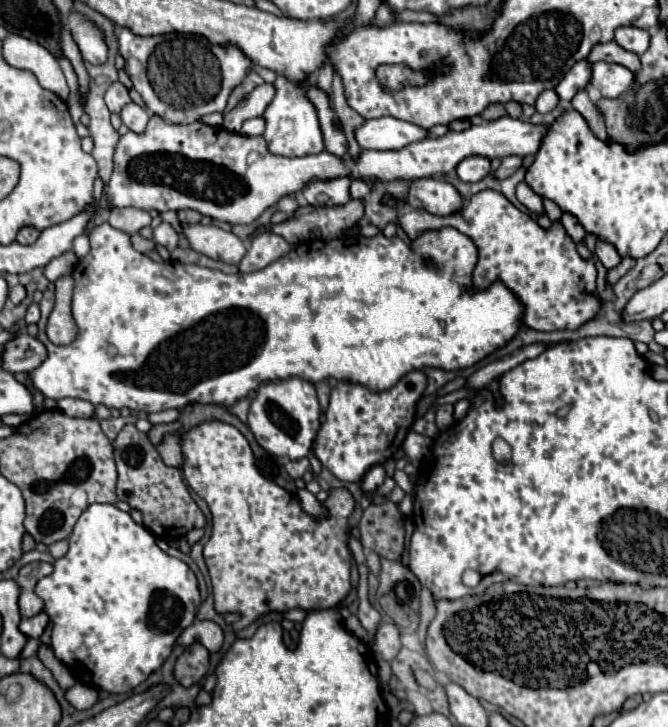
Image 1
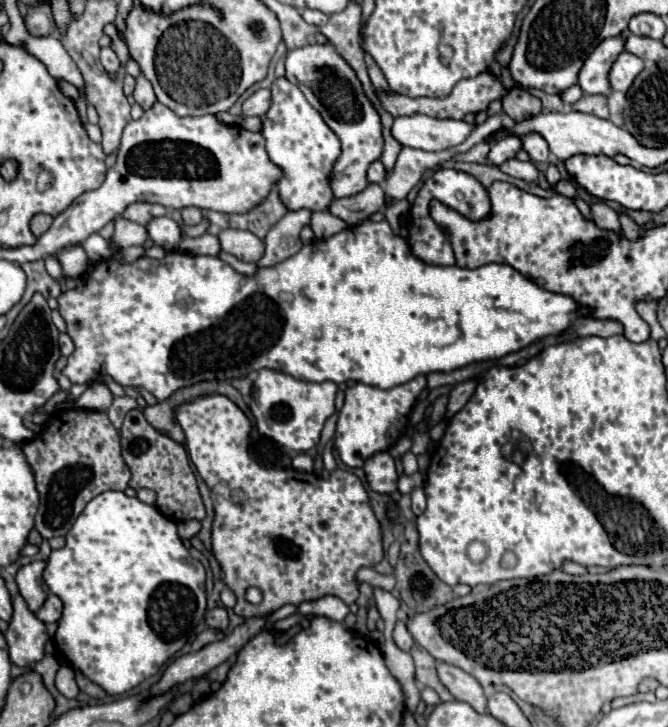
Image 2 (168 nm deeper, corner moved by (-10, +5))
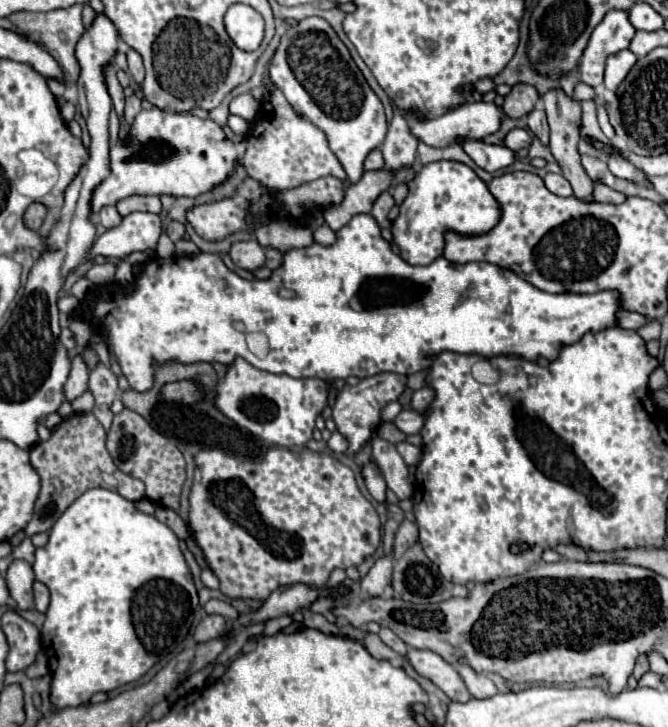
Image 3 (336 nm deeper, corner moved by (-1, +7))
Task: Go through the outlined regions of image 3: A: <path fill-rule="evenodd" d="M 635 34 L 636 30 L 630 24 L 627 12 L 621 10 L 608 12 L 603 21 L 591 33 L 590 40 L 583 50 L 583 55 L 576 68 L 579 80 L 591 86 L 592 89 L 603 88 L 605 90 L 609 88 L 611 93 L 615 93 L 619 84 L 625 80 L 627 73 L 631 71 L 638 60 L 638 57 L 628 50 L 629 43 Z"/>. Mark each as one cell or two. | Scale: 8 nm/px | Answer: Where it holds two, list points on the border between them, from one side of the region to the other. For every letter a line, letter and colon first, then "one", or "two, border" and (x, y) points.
A: two, border (627, 49), (611, 53), (605, 59), (603, 87)

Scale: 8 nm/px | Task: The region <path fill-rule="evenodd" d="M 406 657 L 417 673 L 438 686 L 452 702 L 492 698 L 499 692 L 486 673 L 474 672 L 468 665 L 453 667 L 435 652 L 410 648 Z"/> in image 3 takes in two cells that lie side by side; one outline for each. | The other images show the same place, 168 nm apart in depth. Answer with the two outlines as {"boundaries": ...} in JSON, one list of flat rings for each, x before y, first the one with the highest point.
{"boundaries":[[[410,648,406,657,413,669,438,686,452,702,469,702,471,694,458,669,429,650]],[[459,665,457,669,472,698,492,698,499,692,496,684,490,680,486,673,474,672,468,665]]]}

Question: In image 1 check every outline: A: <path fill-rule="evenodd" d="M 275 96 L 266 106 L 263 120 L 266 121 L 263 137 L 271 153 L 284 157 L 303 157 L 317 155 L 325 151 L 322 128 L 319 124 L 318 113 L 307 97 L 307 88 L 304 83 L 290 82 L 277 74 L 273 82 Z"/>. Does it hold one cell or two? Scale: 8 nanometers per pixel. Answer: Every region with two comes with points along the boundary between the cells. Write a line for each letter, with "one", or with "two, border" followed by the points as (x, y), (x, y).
A: one

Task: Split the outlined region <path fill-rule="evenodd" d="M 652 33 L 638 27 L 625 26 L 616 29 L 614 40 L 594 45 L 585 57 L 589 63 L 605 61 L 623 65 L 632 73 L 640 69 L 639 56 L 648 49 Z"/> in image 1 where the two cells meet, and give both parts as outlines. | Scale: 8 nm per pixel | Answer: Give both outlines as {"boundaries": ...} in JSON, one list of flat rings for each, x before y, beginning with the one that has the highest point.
{"boundaries":[[[625,26,616,29,613,41,626,49,626,51,631,51,631,53,641,56,648,49,651,36,652,33,649,30]],[[614,41,594,45,593,49,590,50,590,54,585,58,591,64,599,61,617,63,618,65,623,65,632,73,636,73,640,69,639,56,631,53,631,51,626,51]]]}

